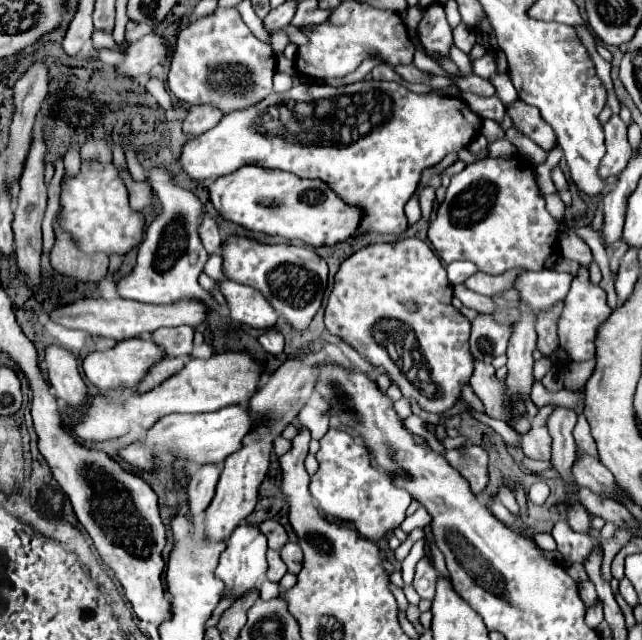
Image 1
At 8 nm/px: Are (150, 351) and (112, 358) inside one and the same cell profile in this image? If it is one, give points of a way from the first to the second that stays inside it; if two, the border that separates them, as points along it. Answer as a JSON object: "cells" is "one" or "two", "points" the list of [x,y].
{"cells":"one","points":[[131,358]]}

